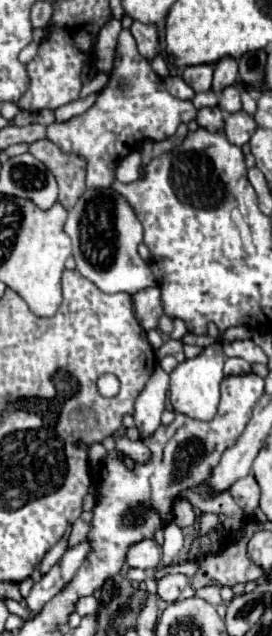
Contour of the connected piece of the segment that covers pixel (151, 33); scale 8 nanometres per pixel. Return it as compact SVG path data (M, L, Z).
M134 21L130 27L130 33L136 39L138 51L142 57L152 59L158 51L160 51L160 43L158 43L158 25L144 25L140 21Z

